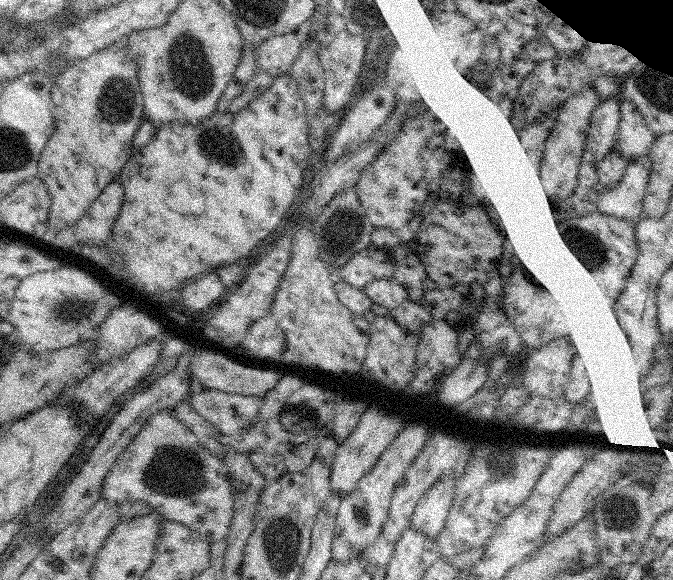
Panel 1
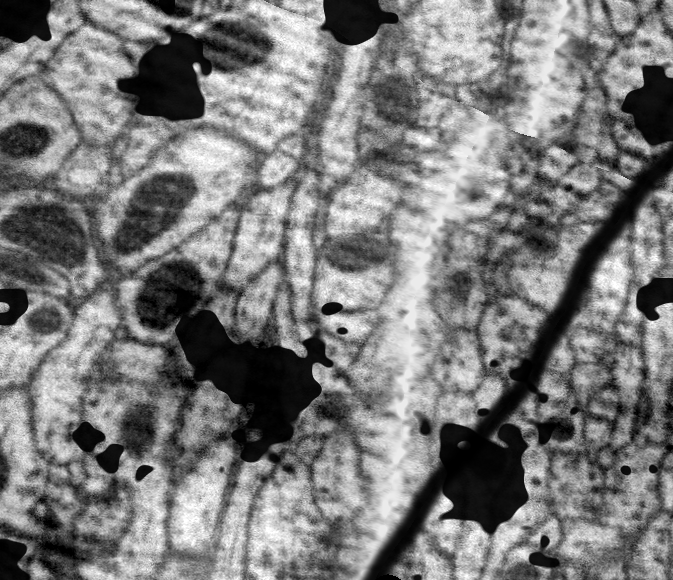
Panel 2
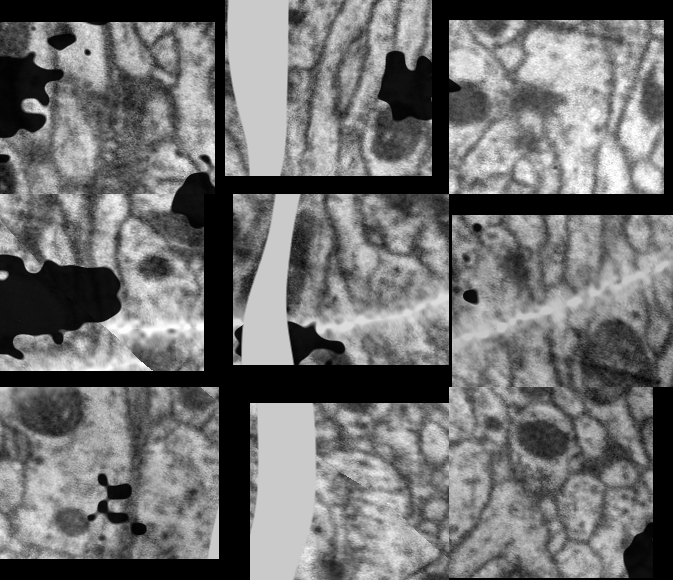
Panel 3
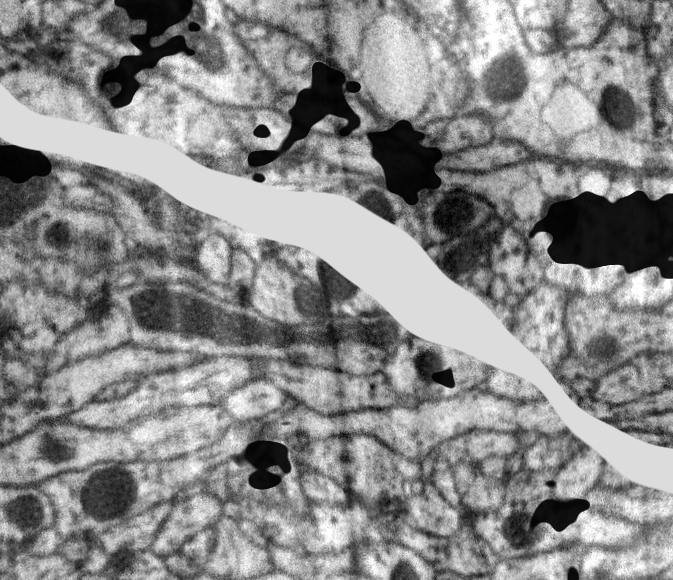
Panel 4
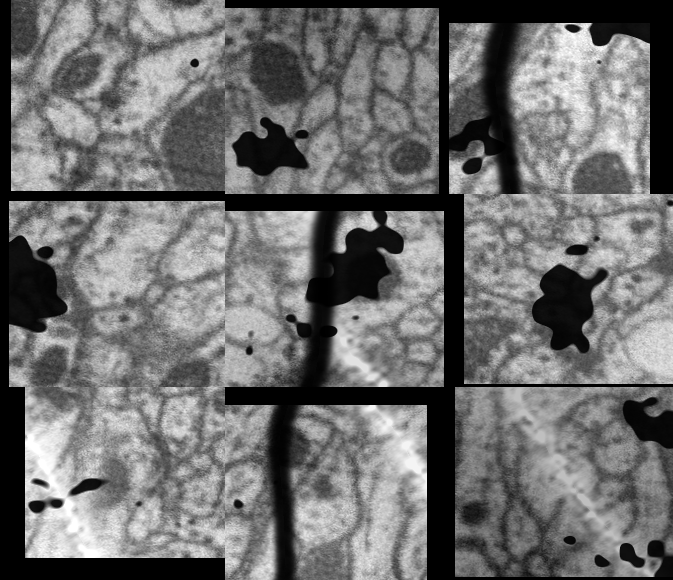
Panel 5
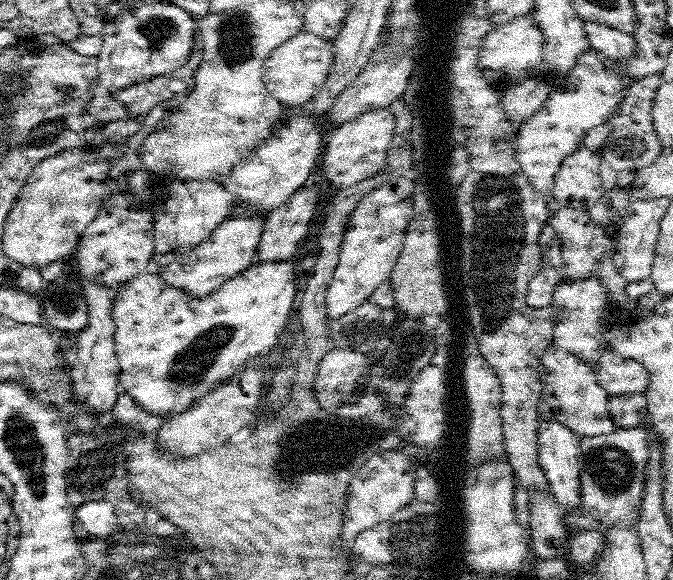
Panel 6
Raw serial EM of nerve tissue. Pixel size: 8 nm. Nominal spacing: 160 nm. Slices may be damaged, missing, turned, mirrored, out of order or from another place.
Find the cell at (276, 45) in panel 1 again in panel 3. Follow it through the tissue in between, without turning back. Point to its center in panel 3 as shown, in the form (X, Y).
(2, 483)

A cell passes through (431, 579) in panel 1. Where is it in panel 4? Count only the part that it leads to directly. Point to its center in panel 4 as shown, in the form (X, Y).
(231, 555)

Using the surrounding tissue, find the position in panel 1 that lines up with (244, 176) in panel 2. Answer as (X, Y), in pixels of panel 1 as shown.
(176, 278)

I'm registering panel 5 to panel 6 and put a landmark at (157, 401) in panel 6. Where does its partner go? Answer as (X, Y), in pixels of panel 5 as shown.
(150, 15)

